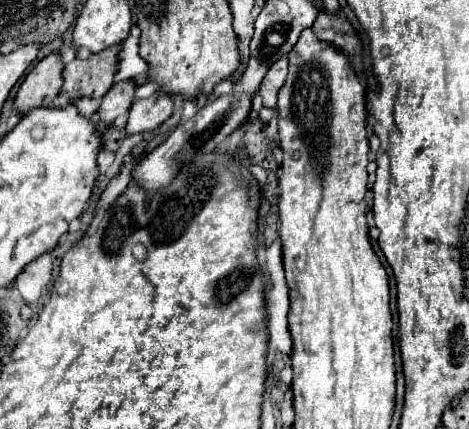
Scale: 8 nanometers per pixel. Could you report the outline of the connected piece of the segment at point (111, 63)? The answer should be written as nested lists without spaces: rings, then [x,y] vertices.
[[[115,44],[99,54],[91,54],[89,58],[81,60],[75,58],[63,70],[63,92],[69,92],[71,100],[93,96],[101,98],[113,86],[113,76],[117,72],[117,54],[121,46]]]

